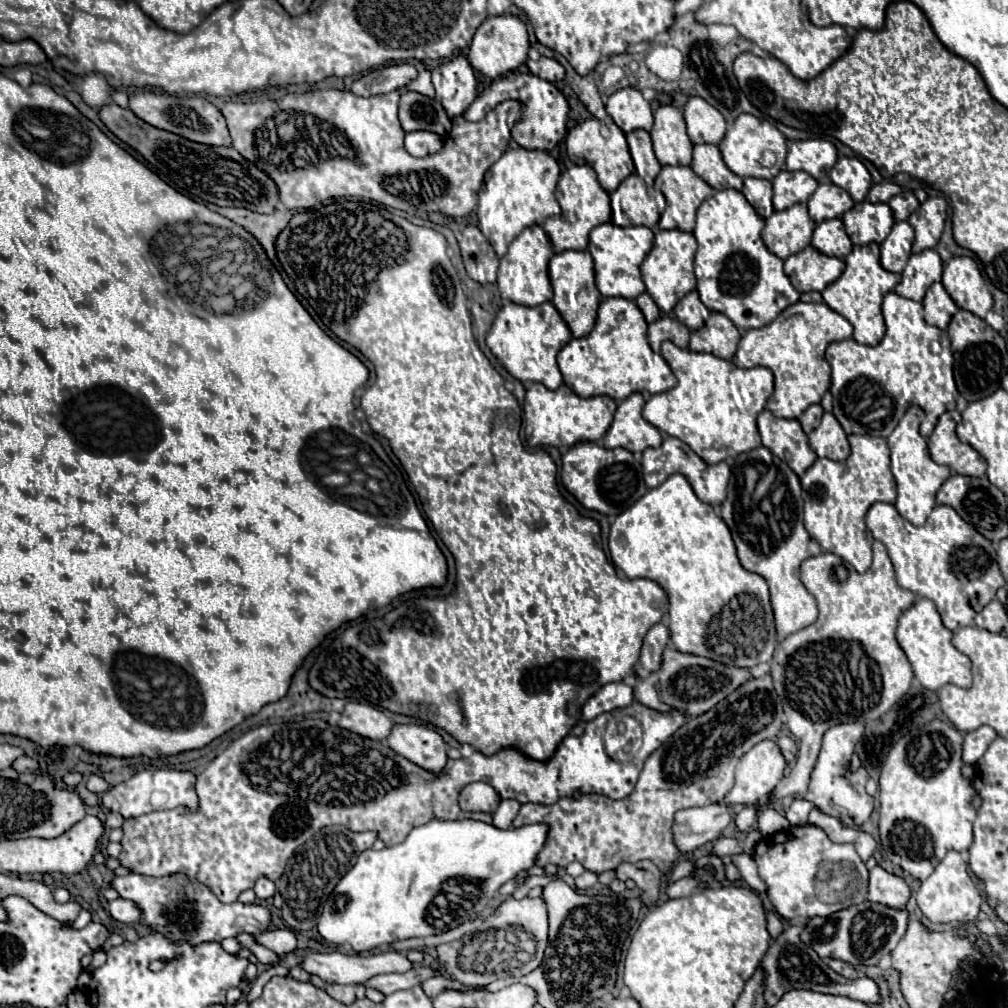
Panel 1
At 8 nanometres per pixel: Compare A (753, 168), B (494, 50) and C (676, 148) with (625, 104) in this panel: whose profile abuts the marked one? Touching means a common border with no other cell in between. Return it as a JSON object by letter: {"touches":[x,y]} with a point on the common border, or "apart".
{"A":"apart","B":"apart","C":{"touches":[653,121]}}

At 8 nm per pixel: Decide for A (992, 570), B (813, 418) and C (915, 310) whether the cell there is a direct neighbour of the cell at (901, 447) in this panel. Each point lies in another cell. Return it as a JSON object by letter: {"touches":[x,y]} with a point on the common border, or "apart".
{"A":{"touches":[910,521]},"B":"apart","C":{"touches":[917,406]}}

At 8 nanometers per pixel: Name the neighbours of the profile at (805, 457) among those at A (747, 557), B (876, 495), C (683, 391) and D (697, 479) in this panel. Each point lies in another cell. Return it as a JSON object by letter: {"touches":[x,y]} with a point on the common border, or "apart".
{"A":{"touches":[781,460]},"B":{"touches":[809,467]},"C":{"touches":[757,426]},"D":"apart"}

